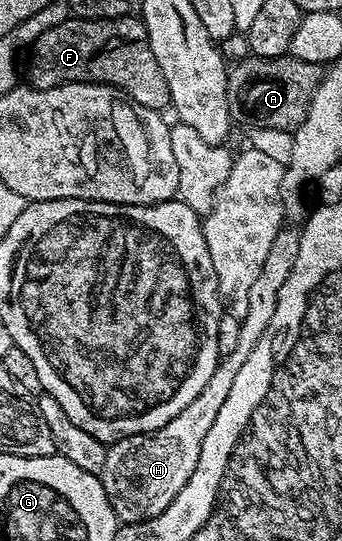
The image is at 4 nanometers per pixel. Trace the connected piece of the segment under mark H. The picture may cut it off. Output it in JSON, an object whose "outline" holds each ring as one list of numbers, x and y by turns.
{"outline":[[284,226,282,231,273,237,273,245,265,256,265,265,261,265,261,274,254,279,249,288,249,309,245,317,239,320,240,333,233,353,220,358,213,369,213,377,205,381,205,389,166,423,161,429,148,431,145,435,131,435,128,439,117,439,107,448,105,469,101,476,103,488,115,510,115,517,120,524,140,523,146,519,157,517,169,509,169,505,185,489,185,481,193,477,193,469,197,469,197,461,201,453,201,445,205,441,205,433,213,429,213,421,217,413,221,413,221,405,225,405,229,397,229,389,233,385,233,377,237,377,237,369,245,365,249,353,253,353,253,345,261,341,273,313,277,313,277,297,281,285,289,281,289,273,293,273,293,265,297,261,299,248,299,231,294,226]]}

